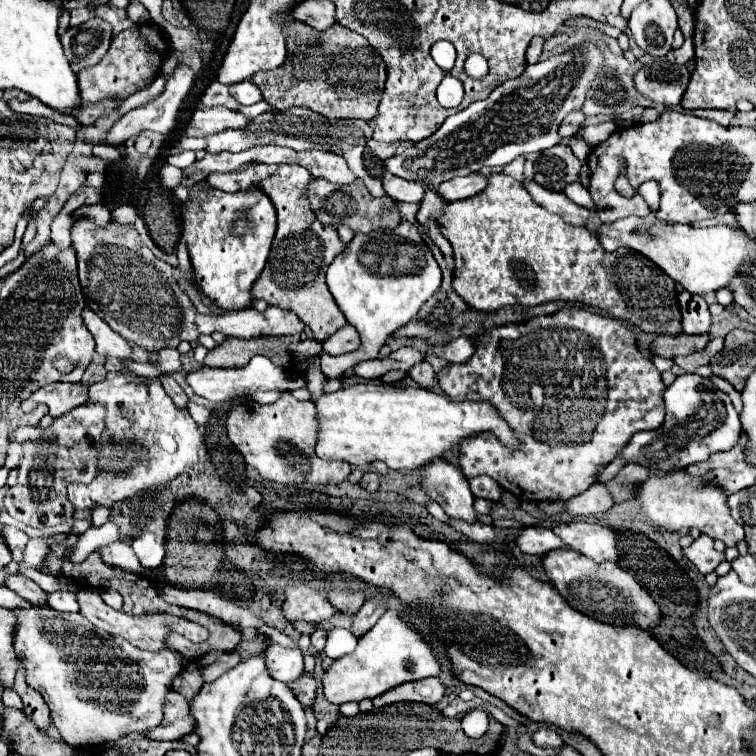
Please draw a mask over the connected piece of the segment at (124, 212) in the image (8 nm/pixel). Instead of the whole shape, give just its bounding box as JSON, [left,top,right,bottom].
[111,206,137,224]

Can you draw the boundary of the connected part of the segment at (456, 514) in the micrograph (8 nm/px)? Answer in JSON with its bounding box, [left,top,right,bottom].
[419,458,477,522]

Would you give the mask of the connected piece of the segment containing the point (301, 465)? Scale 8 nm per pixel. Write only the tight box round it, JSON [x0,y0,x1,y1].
[227,392,351,486]

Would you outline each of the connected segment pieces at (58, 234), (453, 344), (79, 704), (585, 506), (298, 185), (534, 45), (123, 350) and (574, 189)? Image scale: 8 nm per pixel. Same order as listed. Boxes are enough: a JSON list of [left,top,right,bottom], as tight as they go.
[[51,212,73,248],[431,336,475,364],[13,606,183,746],[567,484,613,516],[253,164,347,342],[527,38,543,64],[83,308,131,358],[563,182,595,212]]

